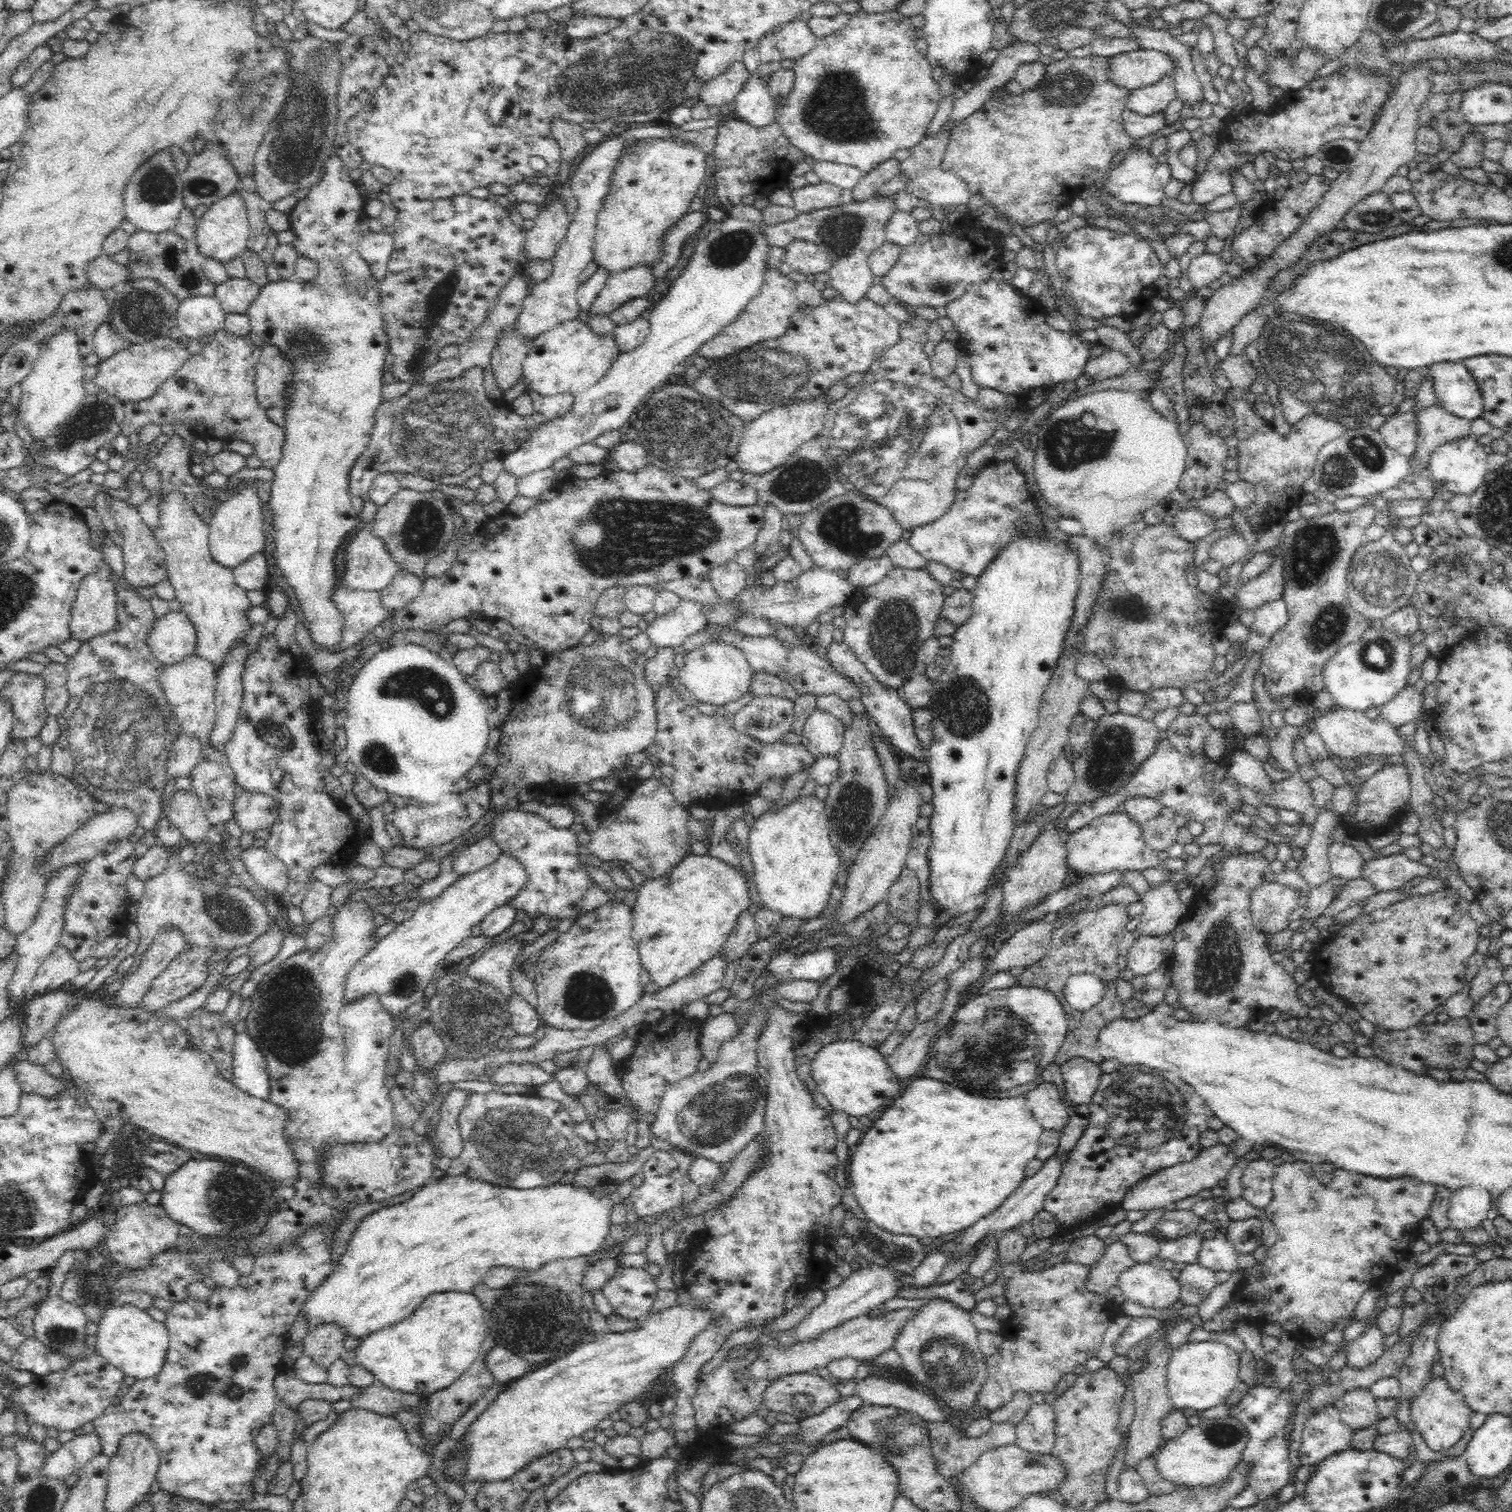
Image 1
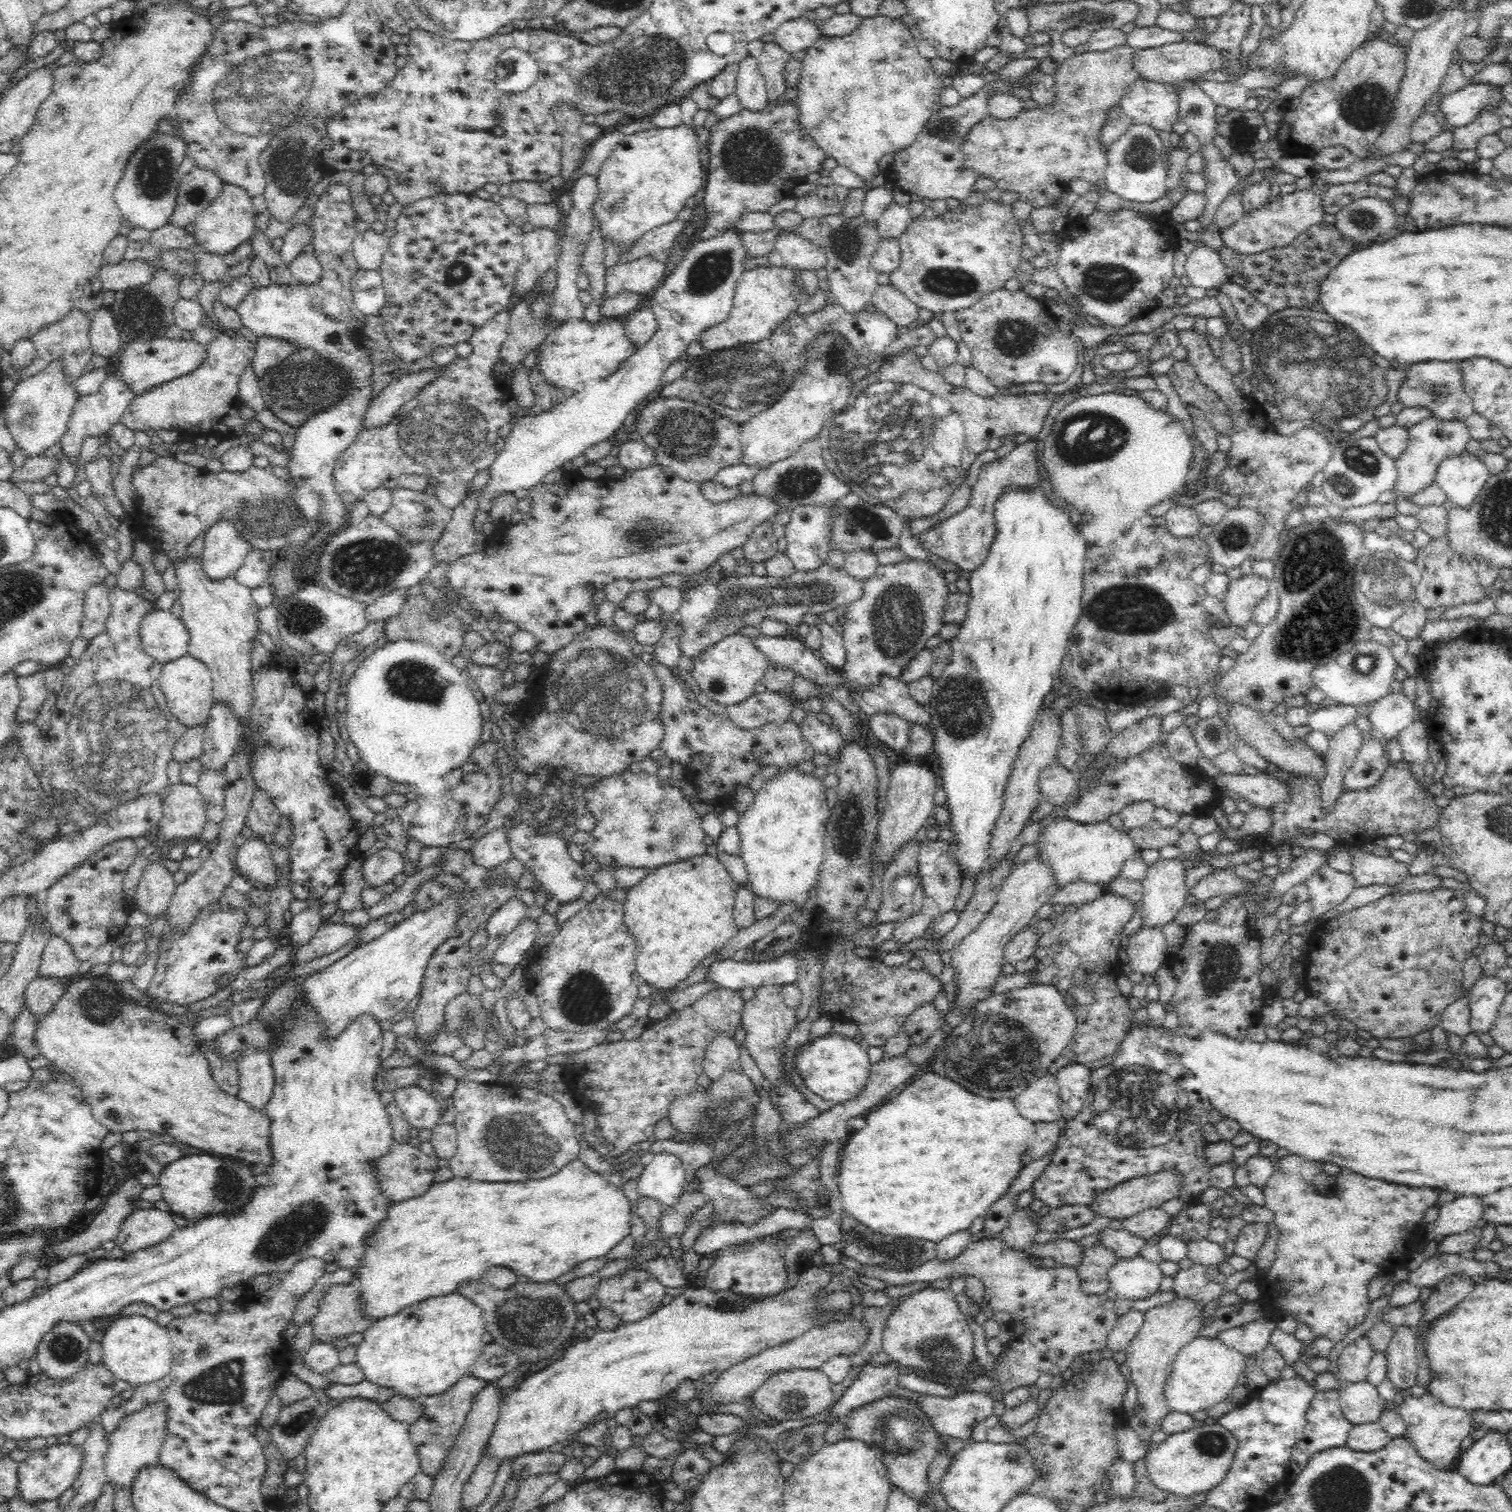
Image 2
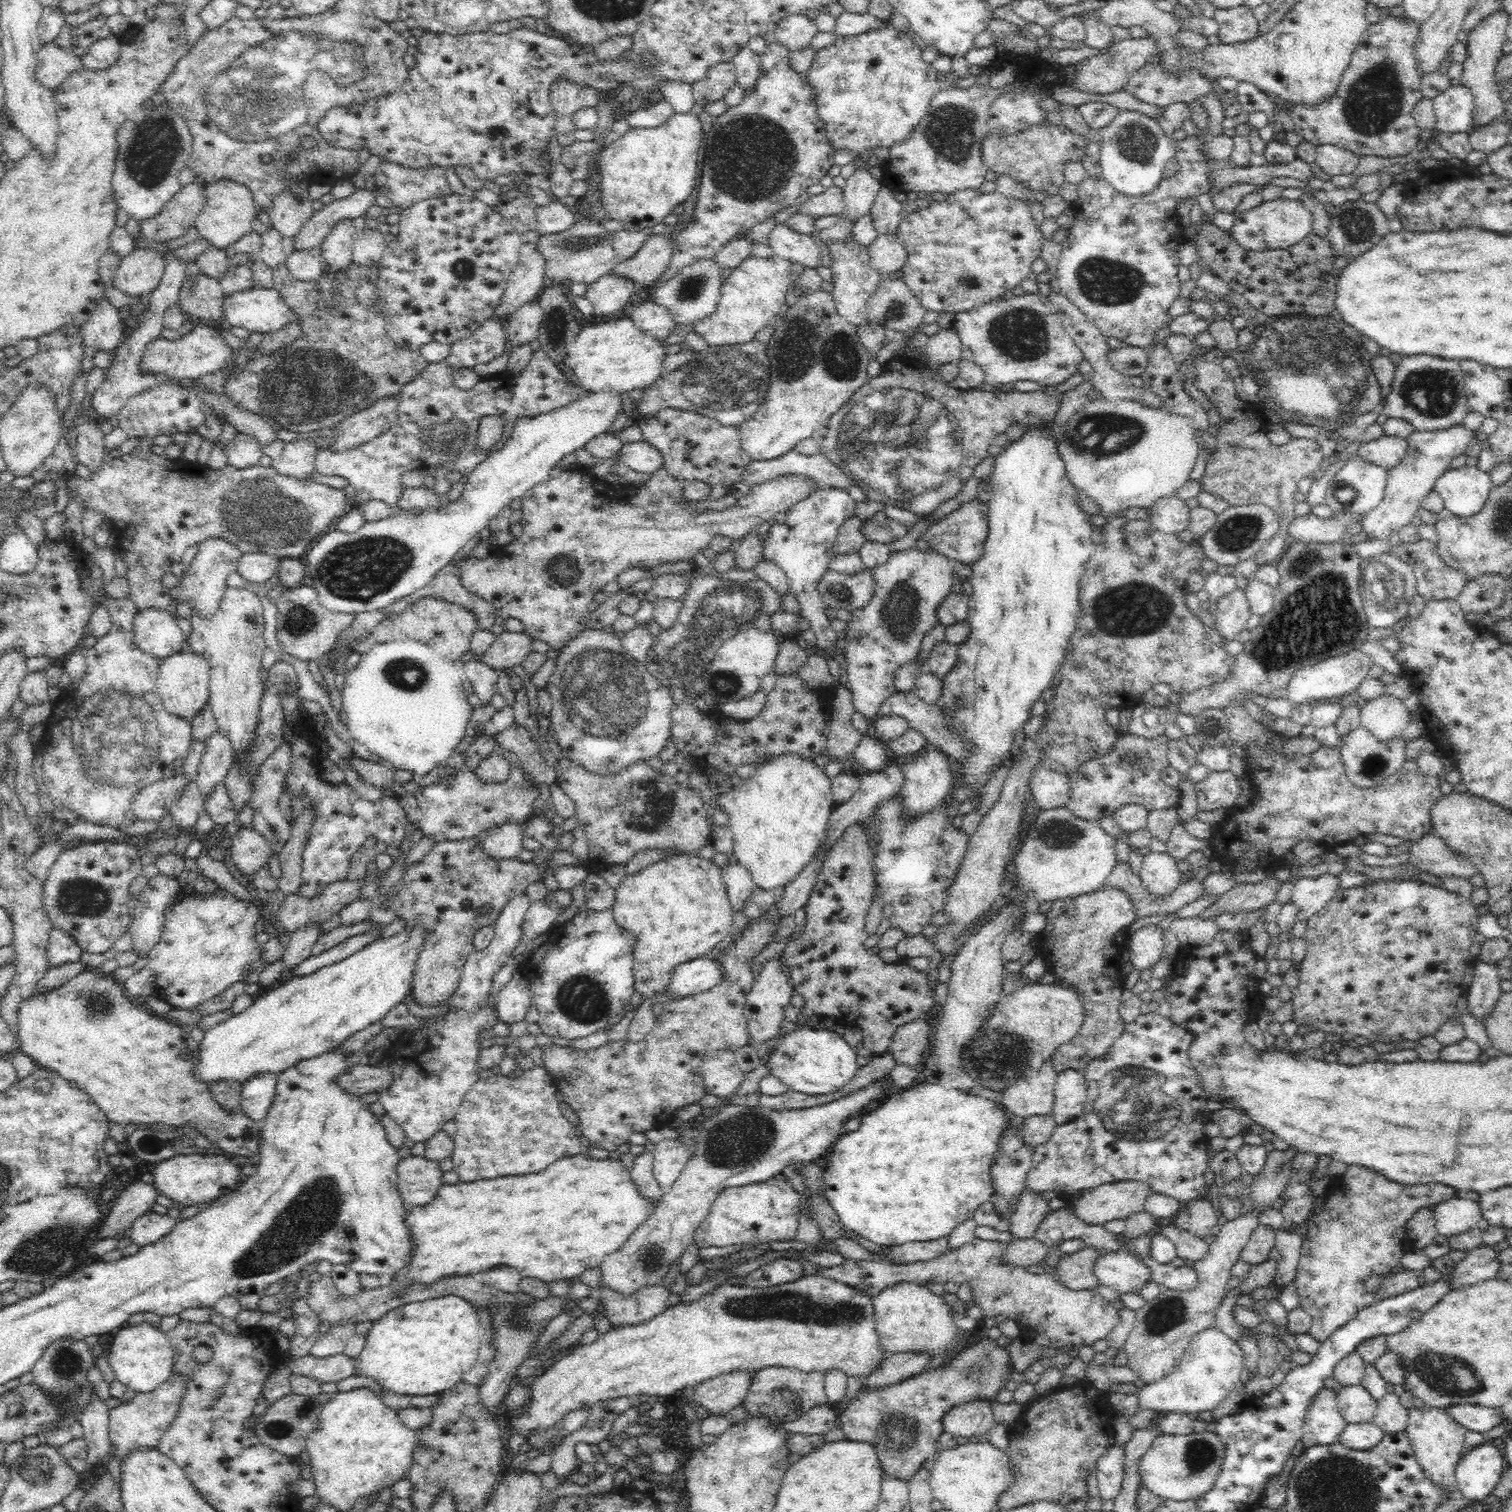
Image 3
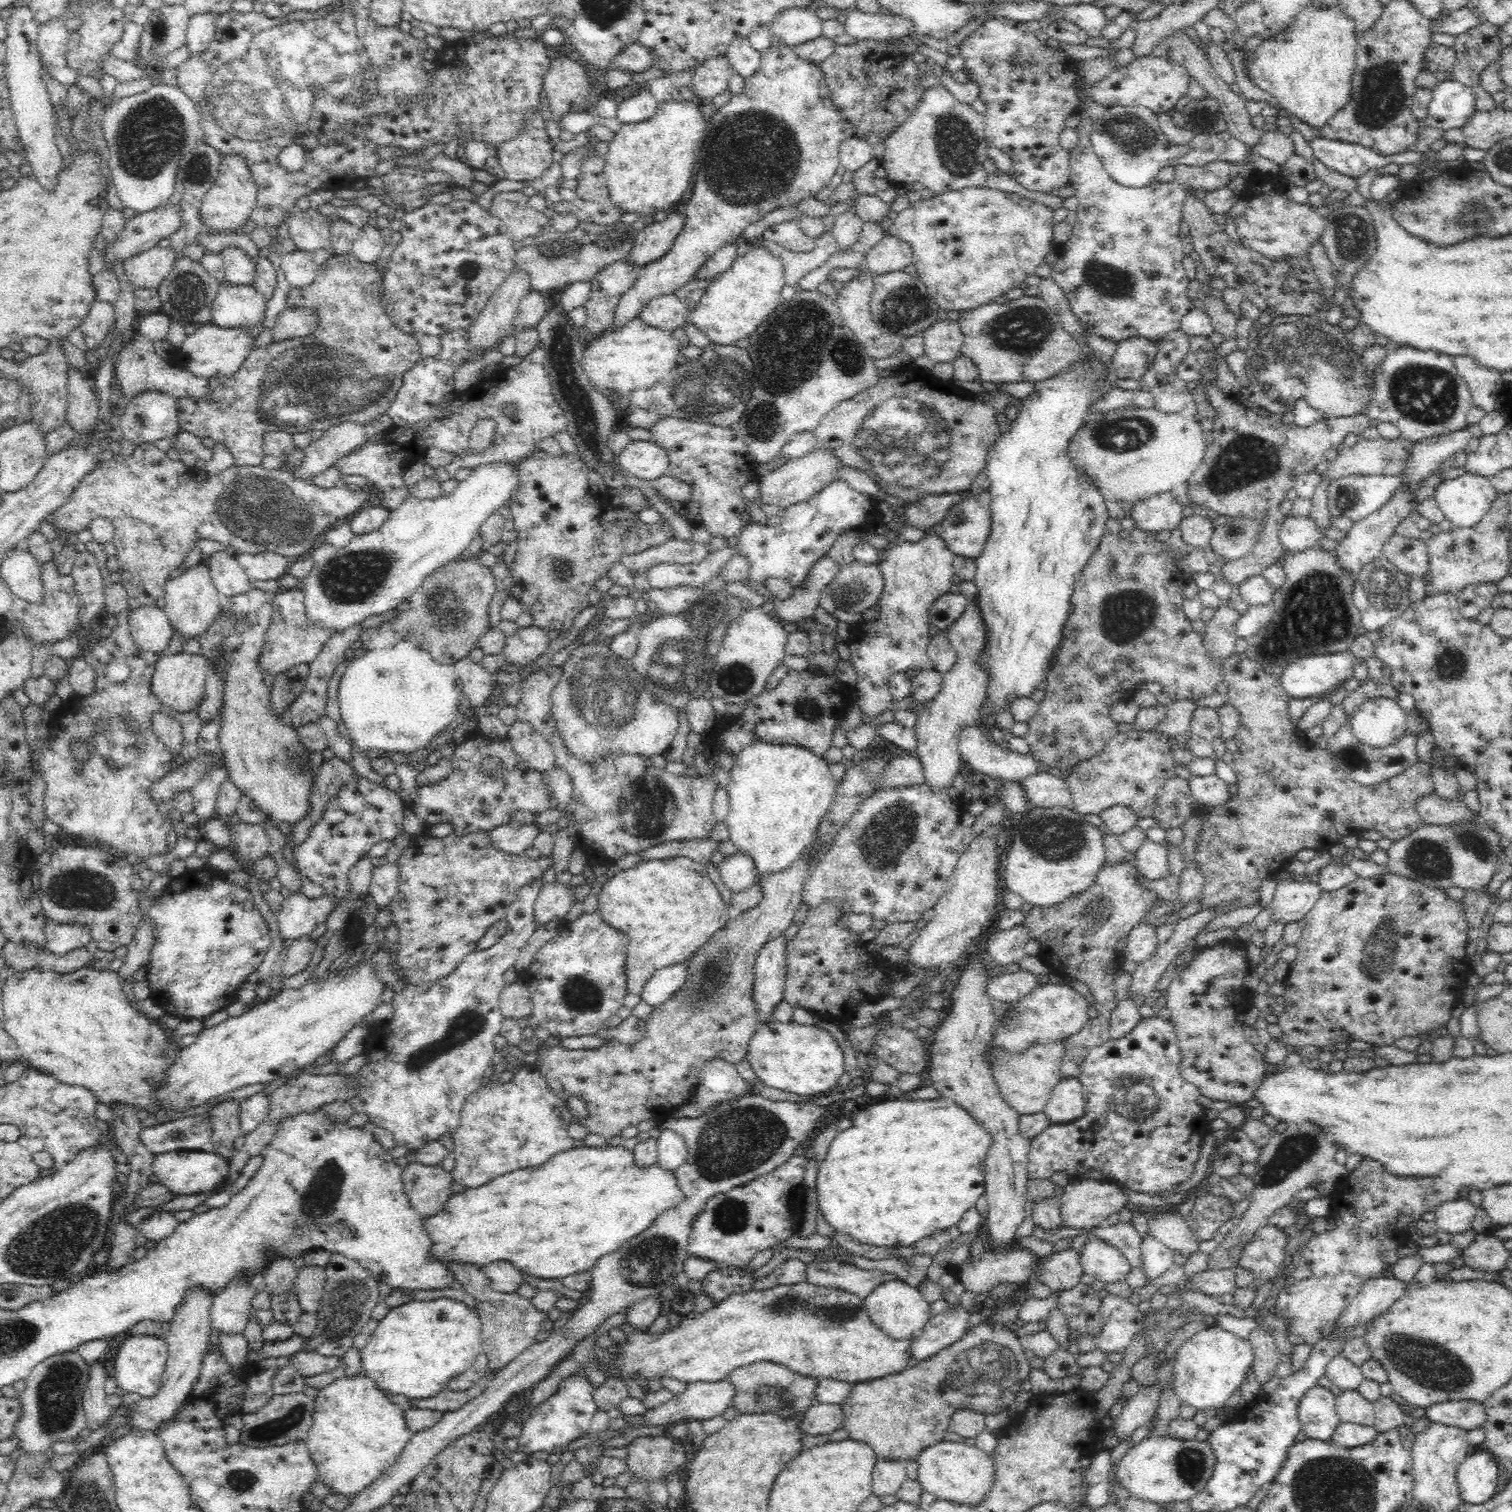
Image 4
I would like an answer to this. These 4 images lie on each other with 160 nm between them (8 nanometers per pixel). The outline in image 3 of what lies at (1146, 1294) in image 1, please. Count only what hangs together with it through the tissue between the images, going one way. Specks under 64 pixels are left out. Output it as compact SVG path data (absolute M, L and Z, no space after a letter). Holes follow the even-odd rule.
M1124 1249L1098 1253L1093 1273L1099 1284L1110 1286L1119 1293L1134 1294L1150 1282L1150 1269L1132 1253Z

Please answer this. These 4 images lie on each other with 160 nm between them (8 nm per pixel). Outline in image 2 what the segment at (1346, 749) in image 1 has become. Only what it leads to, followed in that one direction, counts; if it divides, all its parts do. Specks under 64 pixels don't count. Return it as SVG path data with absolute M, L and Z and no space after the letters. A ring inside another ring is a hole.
M1326 703L1309 714L1308 725L1312 730L1322 732L1332 738L1346 724L1354 724L1357 718L1355 706ZM1415 719L1395 740L1401 743L1403 760L1422 764L1425 775L1432 781L1435 764L1428 759L1429 736L1423 722Z

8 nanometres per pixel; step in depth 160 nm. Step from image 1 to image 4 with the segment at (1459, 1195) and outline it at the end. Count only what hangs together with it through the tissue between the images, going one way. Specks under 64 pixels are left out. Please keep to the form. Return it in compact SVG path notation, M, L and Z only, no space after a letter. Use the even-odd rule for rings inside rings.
M1454 1200L1438 1206L1433 1212L1432 1218L1439 1230L1458 1234L1471 1228L1476 1216L1476 1206L1467 1200Z

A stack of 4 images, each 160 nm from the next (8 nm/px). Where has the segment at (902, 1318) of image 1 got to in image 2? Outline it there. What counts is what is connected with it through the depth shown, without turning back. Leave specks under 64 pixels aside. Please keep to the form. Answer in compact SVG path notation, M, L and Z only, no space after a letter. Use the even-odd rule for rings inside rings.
M856 1317L842 1320L842 1322L814 1326L814 1328L810 1328L810 1331L804 1333L798 1339L775 1348L762 1350L762 1352L758 1352L758 1354L731 1366L728 1370L722 1371L716 1382L710 1384L713 1400L723 1402L723 1404L746 1402L747 1396L753 1394L773 1374L791 1368L820 1369L822 1363L832 1357L838 1355L849 1356L858 1352L870 1334L864 1321L856 1319Z

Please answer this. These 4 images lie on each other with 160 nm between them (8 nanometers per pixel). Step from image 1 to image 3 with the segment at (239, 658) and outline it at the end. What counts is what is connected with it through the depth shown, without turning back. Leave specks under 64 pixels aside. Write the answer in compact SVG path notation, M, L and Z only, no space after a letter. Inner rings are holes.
M216 730L208 739L204 740L204 754L198 765L195 783L203 798L210 796L216 784L224 783L224 778L230 770L234 760L234 749L226 735Z

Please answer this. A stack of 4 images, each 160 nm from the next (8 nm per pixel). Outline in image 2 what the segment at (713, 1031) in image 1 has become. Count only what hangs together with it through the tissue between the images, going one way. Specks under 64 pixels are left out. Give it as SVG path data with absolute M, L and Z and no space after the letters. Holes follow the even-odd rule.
M720 1032L705 1050L703 1073L714 1082L722 1078L727 1071L740 1071L740 1053L738 1045L731 1036Z

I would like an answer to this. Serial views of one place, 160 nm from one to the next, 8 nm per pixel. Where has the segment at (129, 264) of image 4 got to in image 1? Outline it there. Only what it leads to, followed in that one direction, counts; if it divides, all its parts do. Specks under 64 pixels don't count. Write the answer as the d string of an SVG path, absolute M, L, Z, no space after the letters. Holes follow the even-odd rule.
M100 255L96 260L88 262L86 273L93 286L108 290L117 289L119 286L129 282L128 267L124 267L116 261L112 261L106 255Z

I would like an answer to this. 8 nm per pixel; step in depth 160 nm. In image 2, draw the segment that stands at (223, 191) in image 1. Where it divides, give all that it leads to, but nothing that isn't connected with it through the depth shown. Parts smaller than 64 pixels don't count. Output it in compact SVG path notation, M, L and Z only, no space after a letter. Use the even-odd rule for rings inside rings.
M195 167L190 175L182 176L177 199L168 223L186 228L195 222L195 216L212 202L224 187L224 181L208 169Z

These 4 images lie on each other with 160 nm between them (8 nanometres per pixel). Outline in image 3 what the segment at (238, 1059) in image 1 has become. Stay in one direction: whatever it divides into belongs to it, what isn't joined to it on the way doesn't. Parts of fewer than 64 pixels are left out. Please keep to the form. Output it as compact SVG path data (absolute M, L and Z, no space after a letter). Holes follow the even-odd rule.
M257 1075L243 1084L241 1111L254 1123L261 1121L269 1112L276 1095L277 1075Z

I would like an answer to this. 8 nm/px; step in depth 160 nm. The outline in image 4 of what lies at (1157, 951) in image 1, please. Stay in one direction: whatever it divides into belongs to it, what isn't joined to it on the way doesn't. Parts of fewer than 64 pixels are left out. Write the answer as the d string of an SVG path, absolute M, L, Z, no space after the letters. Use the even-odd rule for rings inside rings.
M1137 924L1128 934L1126 938L1126 948L1122 952L1125 960L1132 962L1144 962L1150 958L1150 955L1158 946L1155 927L1151 924Z

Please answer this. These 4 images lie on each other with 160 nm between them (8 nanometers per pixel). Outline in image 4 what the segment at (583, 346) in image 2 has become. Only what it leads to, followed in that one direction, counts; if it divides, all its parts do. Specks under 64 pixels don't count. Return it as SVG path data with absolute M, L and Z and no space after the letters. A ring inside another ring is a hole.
M638 317L626 322L620 330L611 329L602 336L592 336L585 342L581 365L584 374L594 385L606 388L615 395L628 396L634 390L648 389L676 367L680 353L680 339L642 322Z

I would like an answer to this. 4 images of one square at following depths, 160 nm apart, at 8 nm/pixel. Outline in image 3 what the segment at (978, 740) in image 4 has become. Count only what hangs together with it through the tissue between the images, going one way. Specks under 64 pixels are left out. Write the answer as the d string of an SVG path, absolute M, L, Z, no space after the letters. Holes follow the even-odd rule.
M895 691L880 704L880 710L878 712L878 717L902 716L908 722L909 728L920 732L927 742L938 747L946 756L952 756L952 758L964 762L972 754L972 749L970 749L972 745L963 742L963 738L957 732L951 732L950 728L945 724L946 719L940 711L940 707L936 704L927 703L912 692L903 693Z

